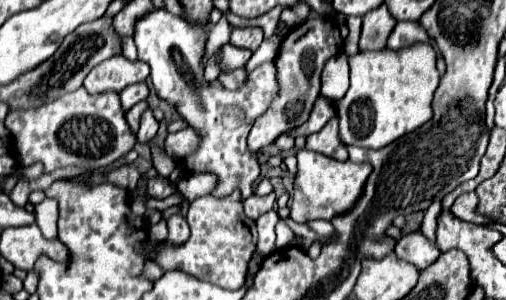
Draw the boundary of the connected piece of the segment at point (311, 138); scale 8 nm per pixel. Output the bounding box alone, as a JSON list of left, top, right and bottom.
[305,118,347,160]

